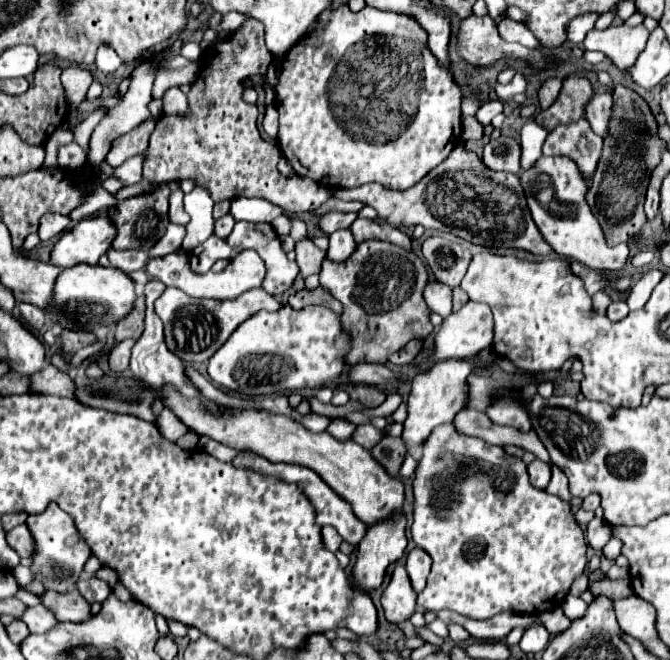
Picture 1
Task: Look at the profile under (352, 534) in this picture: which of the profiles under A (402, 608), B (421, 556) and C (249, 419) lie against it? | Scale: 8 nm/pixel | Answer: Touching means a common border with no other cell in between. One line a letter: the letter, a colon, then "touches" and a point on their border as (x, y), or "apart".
A: apart
B: apart
C: touches (316, 473)

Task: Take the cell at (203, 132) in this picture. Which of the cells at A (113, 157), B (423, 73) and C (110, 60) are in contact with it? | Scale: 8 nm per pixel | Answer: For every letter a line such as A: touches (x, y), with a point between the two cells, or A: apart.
A: touches (150, 135)
B: touches (313, 180)
C: apart

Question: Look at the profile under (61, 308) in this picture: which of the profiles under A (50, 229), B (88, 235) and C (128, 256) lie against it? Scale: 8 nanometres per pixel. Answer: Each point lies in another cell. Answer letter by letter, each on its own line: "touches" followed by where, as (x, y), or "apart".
A: apart
B: touches (80, 263)
C: touches (118, 268)

